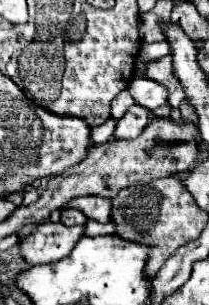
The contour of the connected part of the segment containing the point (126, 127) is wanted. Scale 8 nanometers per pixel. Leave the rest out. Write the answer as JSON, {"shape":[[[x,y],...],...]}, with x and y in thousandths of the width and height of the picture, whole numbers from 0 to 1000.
{"shape":[[[636,341],[598,380],[560,400],[550,452],[656,452],[684,433],[684,413],[713,400],[713,361],[694,348]]]}

